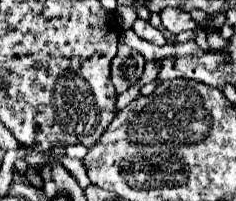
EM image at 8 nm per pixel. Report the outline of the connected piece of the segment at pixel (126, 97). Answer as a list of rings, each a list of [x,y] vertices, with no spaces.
[[[136,85],[136,89],[128,89],[126,93],[122,93],[122,95],[118,97],[118,101],[116,101],[116,111],[124,109],[128,103],[132,103],[132,101],[138,97],[138,93],[140,93],[140,87],[138,87],[138,85]]]

